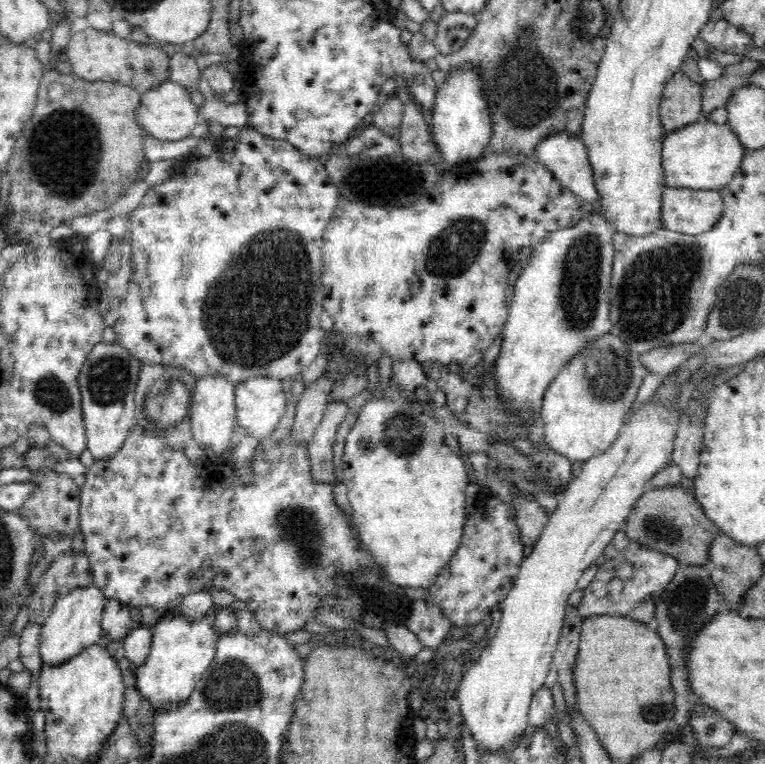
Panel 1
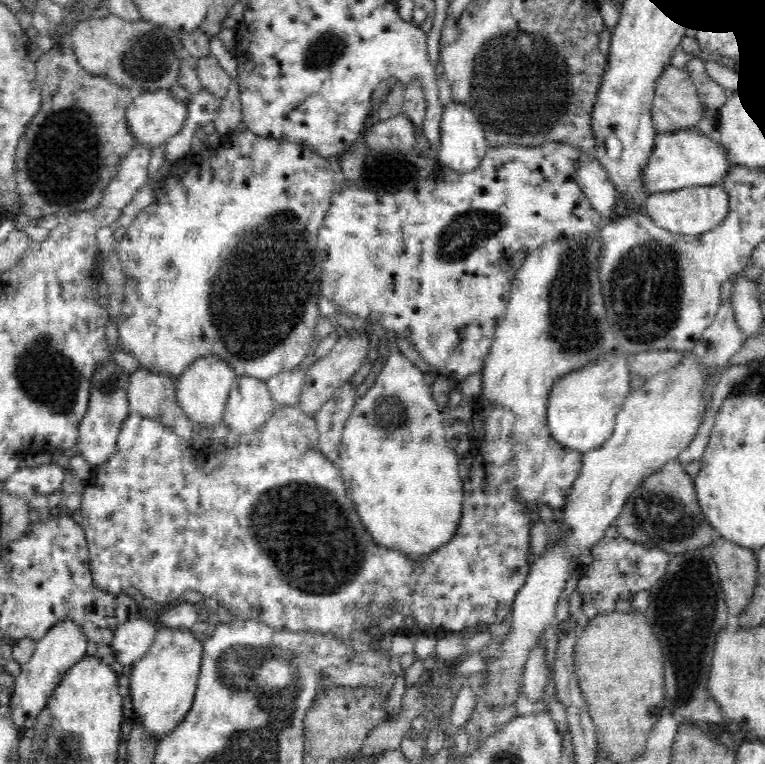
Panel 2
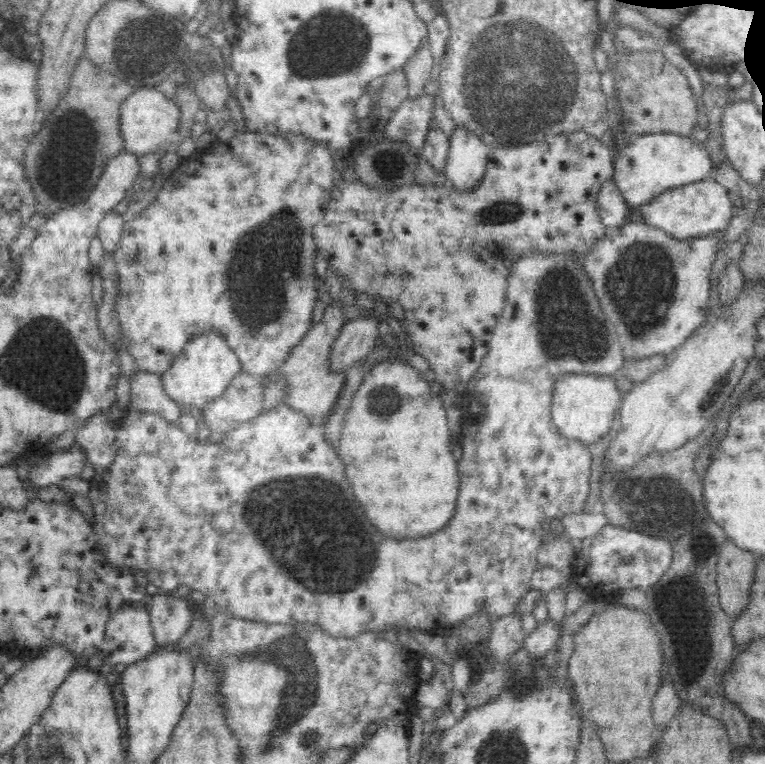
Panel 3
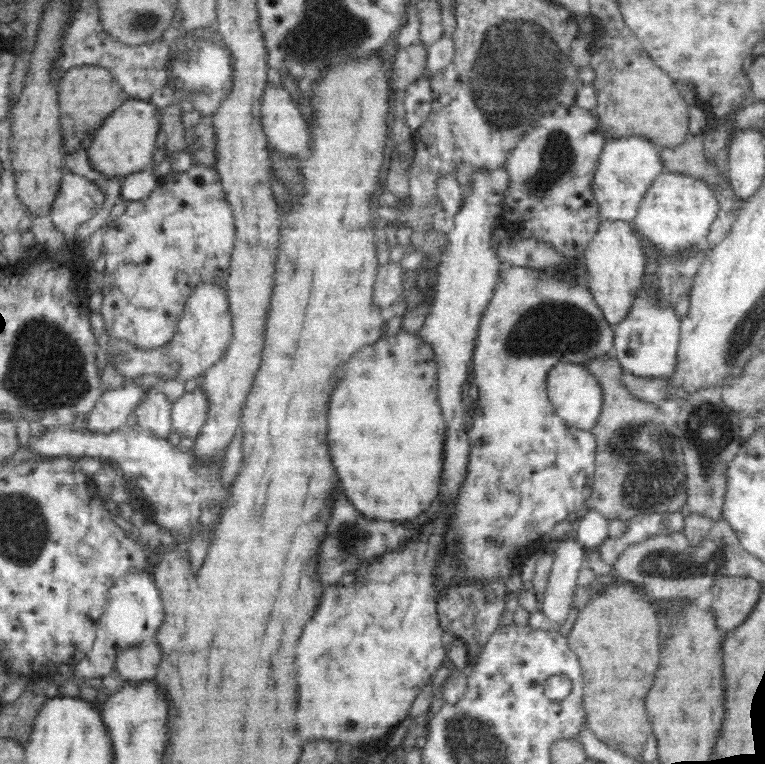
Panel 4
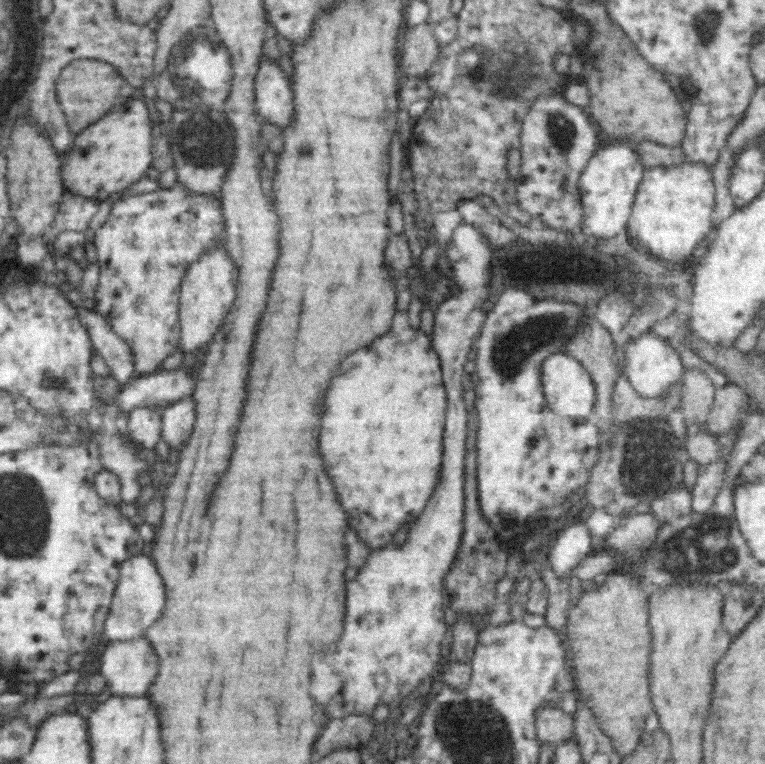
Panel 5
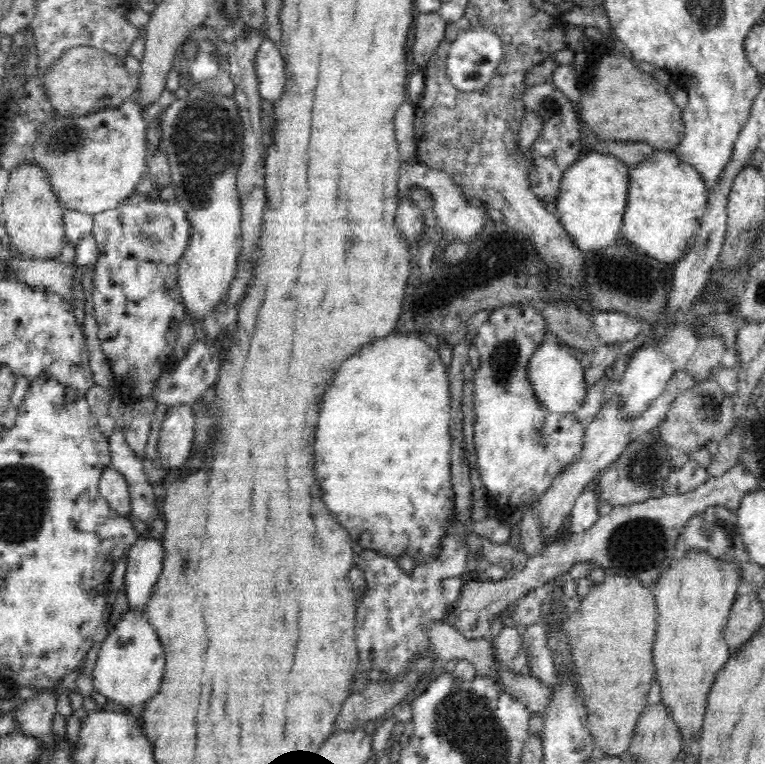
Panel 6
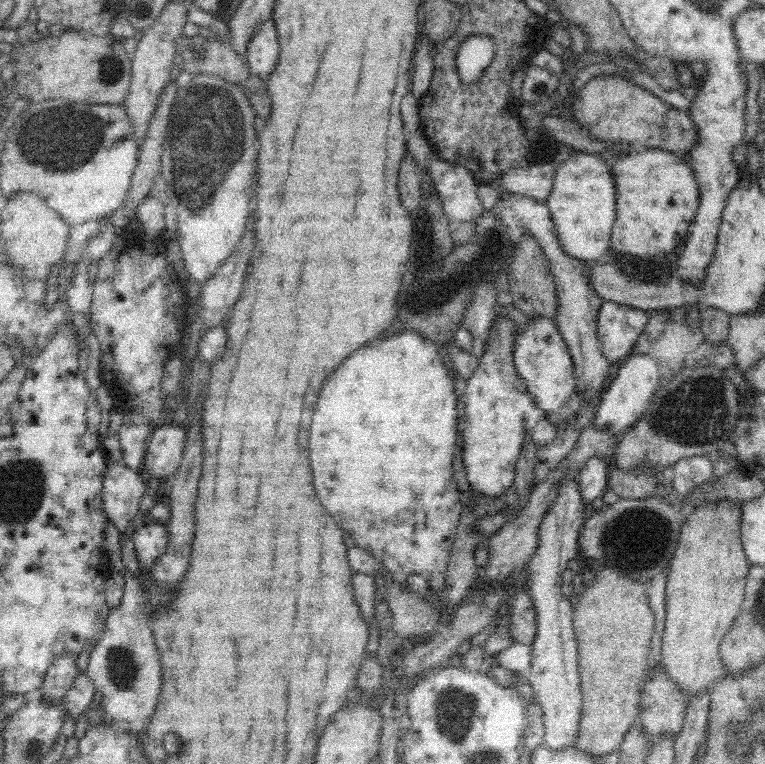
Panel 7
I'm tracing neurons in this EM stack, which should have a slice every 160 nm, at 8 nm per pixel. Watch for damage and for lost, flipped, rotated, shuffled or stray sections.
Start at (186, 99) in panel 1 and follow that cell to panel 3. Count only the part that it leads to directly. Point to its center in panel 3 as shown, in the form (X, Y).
(149, 121)

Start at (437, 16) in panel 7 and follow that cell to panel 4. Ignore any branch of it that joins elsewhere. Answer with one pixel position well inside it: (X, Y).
(410, 64)

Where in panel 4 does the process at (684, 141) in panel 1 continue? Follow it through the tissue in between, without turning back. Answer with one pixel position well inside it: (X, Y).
(628, 166)

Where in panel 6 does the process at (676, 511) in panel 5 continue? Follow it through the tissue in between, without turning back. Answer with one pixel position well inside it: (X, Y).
(684, 479)

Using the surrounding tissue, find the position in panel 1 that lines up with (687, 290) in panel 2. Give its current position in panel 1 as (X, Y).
(687, 290)

